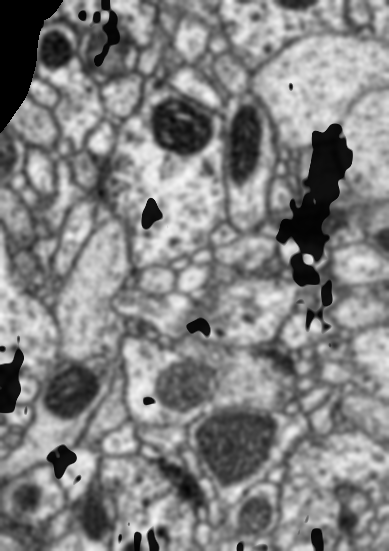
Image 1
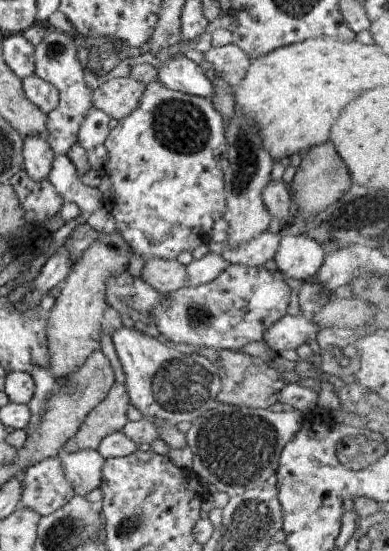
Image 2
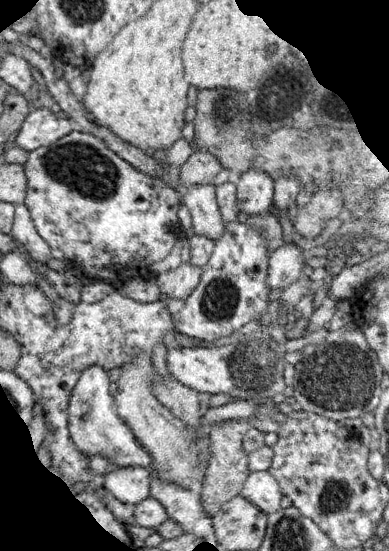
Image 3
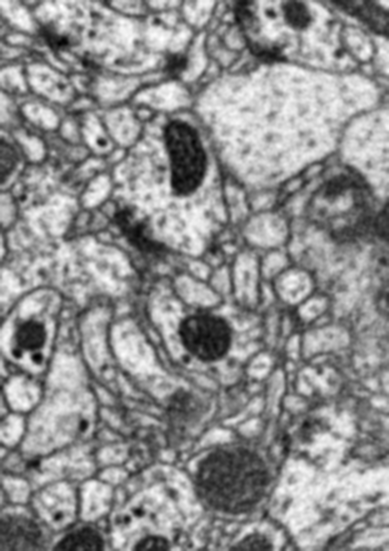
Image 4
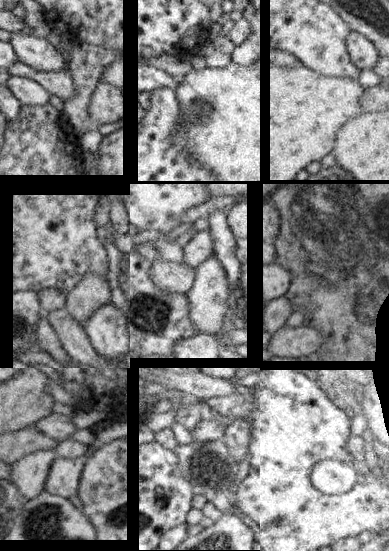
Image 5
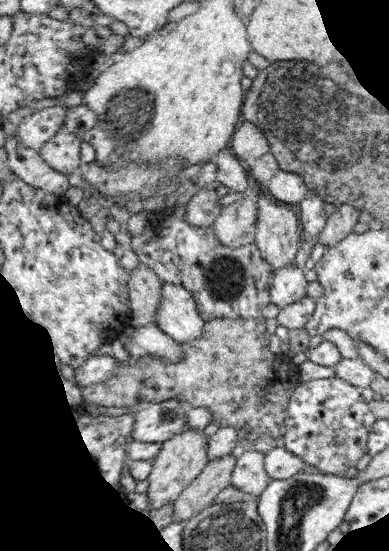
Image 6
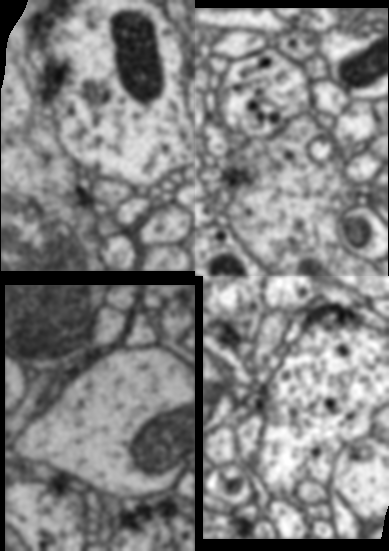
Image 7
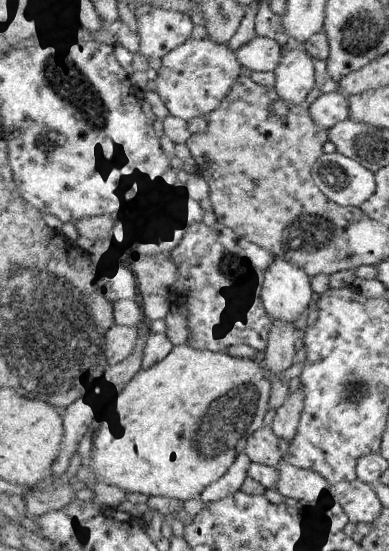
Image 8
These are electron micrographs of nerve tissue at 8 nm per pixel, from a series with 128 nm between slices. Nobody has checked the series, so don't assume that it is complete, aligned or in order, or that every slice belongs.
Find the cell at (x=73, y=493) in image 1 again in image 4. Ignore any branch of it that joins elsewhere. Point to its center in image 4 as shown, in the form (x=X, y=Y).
(x=95, y=500)

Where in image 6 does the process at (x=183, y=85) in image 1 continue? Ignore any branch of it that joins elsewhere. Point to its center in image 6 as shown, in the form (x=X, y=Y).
(x=33, y=133)

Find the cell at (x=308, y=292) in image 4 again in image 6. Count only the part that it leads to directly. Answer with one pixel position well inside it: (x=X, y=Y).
(x=287, y=188)

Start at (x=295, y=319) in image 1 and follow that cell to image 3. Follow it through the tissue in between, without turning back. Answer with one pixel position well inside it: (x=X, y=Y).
(x=286, y=263)

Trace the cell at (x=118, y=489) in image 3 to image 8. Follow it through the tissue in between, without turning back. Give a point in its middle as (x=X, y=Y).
(x=346, y=182)

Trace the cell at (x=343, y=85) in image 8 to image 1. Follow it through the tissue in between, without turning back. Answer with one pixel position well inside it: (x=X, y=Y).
(x=111, y=415)

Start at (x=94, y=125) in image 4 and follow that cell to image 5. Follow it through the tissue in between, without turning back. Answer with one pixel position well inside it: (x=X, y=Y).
(x=60, y=84)

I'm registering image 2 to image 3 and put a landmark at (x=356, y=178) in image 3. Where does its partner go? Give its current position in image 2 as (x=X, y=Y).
(x=384, y=313)

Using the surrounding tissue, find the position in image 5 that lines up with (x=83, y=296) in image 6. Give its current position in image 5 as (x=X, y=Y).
(x=47, y=243)

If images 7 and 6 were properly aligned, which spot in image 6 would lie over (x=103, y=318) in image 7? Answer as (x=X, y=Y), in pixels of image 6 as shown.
(x=259, y=146)

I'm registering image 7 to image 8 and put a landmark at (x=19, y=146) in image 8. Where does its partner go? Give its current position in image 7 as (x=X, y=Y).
(x=67, y=94)

